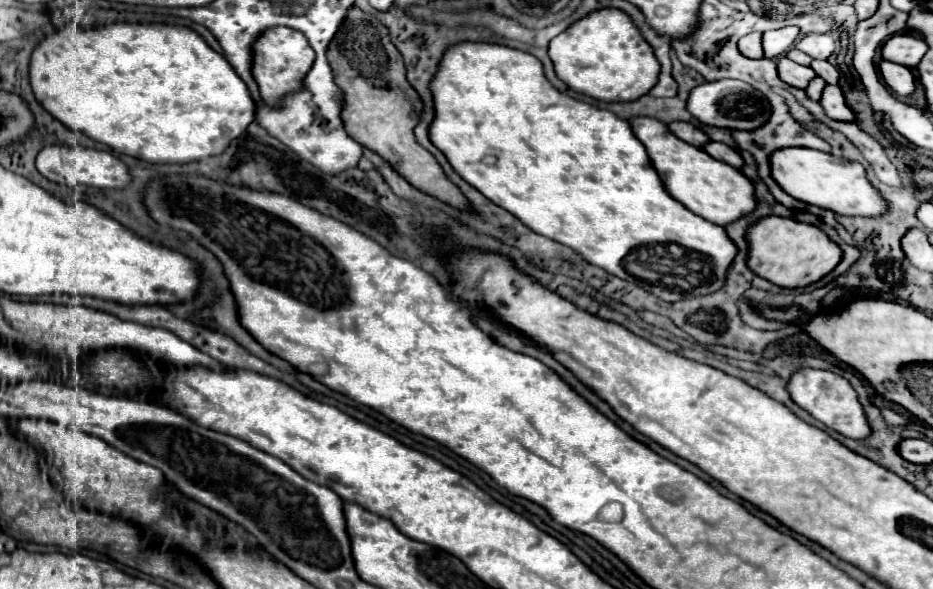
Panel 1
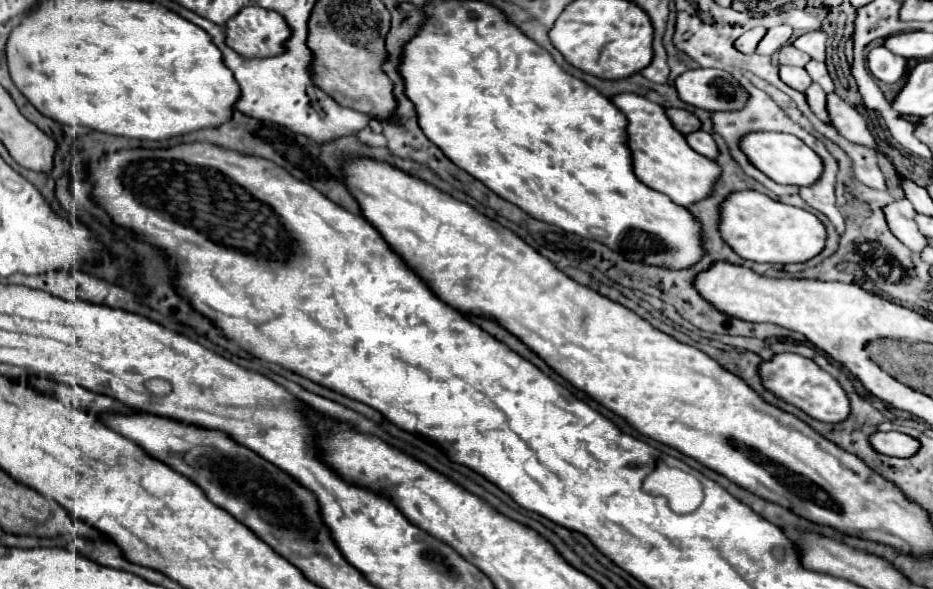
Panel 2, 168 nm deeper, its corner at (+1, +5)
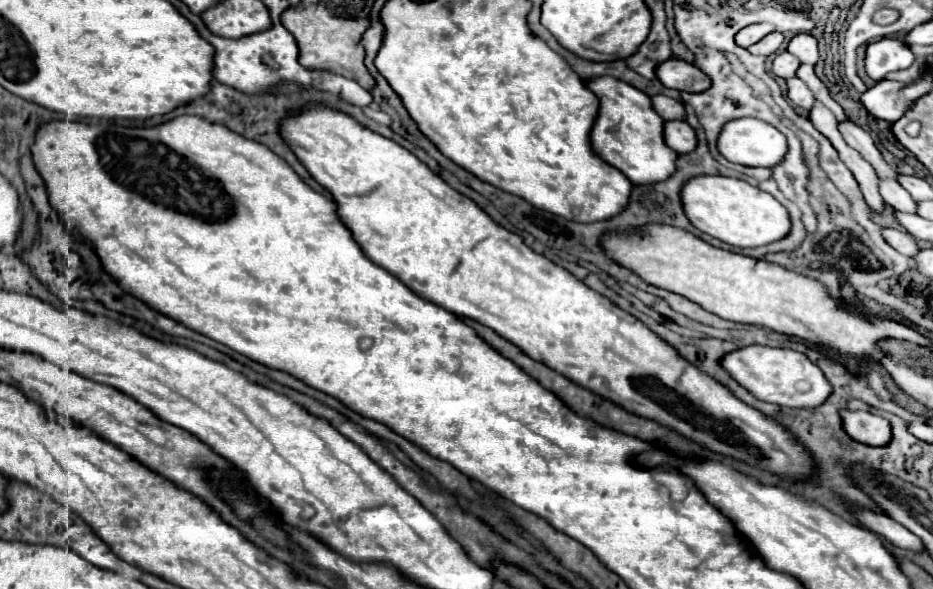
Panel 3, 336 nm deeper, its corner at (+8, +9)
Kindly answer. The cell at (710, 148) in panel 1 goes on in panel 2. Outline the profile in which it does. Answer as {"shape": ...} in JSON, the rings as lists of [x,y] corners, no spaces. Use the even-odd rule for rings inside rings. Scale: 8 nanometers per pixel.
{"shape":[[[699,130],[699,132],[691,132],[691,136],[685,136],[685,140],[687,140],[687,144],[695,150],[695,152],[699,152],[701,156],[707,156],[707,158],[717,158],[717,146],[715,146],[715,140],[713,140],[713,136],[709,134],[709,132],[705,132],[705,130]]]}

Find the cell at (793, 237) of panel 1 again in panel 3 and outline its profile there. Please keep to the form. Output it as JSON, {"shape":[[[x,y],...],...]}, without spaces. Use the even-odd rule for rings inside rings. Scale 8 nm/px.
{"shape":[[[702,176],[698,180],[690,180],[684,186],[684,210],[700,232],[706,232],[736,248],[772,244],[786,238],[792,228],[790,214],[774,196],[738,178]]]}

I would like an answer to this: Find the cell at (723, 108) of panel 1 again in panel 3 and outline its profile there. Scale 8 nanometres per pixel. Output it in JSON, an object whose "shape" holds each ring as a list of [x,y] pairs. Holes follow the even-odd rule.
{"shape":[[[666,60],[656,70],[658,80],[666,88],[674,88],[680,92],[704,92],[712,86],[712,80],[694,64],[684,60]]]}

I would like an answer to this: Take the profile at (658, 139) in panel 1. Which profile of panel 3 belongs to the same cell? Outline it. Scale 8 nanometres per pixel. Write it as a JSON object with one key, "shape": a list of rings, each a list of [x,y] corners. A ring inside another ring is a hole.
{"shape":[[[612,76],[594,78],[588,82],[588,86],[600,100],[600,112],[590,134],[592,148],[598,152],[598,156],[622,170],[634,184],[654,186],[666,182],[676,172],[678,152],[666,146],[664,120],[660,120],[652,108],[652,100],[638,88]]]}

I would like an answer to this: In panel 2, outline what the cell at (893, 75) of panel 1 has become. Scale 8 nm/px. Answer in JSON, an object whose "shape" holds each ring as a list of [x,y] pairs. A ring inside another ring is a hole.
{"shape":[[[885,46],[873,48],[867,56],[867,64],[869,64],[869,70],[873,72],[873,76],[887,84],[901,80],[905,76],[905,68],[907,68],[907,60],[899,54],[893,54]]]}

